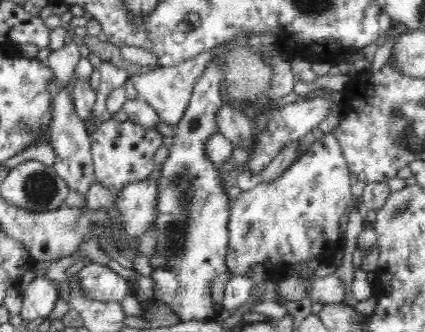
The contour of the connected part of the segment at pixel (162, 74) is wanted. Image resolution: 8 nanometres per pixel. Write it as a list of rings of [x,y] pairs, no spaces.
[[[220,45],[212,50],[205,50],[199,56],[185,60],[176,66],[162,66],[161,68],[149,71],[149,74],[131,76],[130,80],[138,92],[138,97],[144,99],[159,113],[161,122],[175,126],[183,118],[184,112],[187,110],[191,100],[195,84],[203,75],[207,62],[211,62],[213,57],[223,52],[224,50],[222,50]]]

